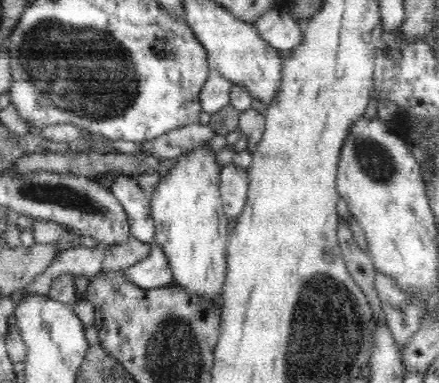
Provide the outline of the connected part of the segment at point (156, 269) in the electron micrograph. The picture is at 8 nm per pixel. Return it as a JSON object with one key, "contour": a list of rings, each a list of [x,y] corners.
{"contour":[[[154,243],[151,252],[143,260],[125,269],[125,277],[143,289],[173,284],[173,273],[171,273],[169,261],[163,249]]]}

